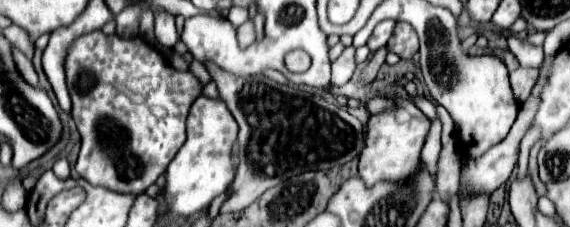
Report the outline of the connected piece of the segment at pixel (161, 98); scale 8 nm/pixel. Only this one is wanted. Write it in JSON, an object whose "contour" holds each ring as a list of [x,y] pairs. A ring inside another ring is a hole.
{"contour":[[[98,30],[84,34],[70,46],[66,80],[72,96],[72,118],[82,136],[82,148],[74,166],[78,176],[92,182],[92,186],[104,186],[120,194],[144,194],[144,190],[166,172],[168,164],[186,142],[188,110],[202,92],[198,78],[190,72],[174,70],[144,38],[124,40]]]}

